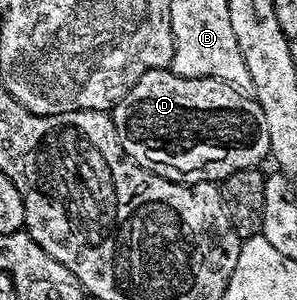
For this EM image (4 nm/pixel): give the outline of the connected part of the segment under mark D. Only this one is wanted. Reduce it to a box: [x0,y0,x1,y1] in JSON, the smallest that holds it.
[111,69,269,186]

